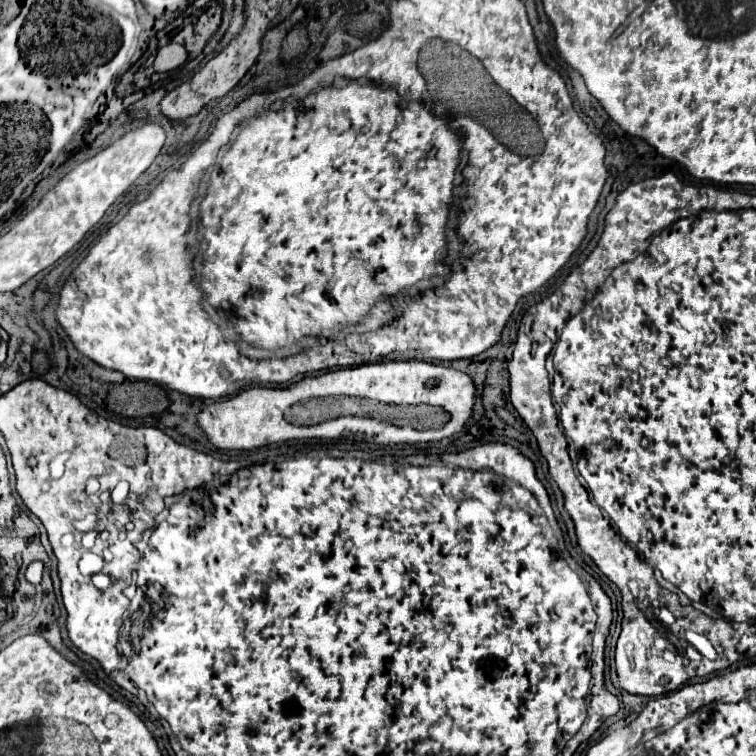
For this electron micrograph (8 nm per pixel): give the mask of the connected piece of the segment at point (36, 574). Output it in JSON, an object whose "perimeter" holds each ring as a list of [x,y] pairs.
{"perimeter":[[[32,562],[26,570],[26,580],[32,584],[40,584],[42,580],[42,562]]]}

